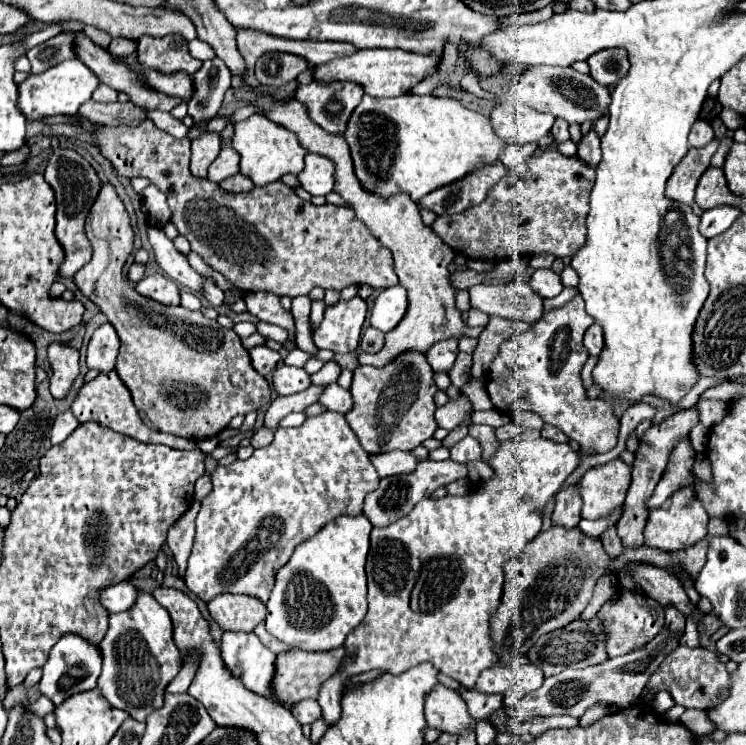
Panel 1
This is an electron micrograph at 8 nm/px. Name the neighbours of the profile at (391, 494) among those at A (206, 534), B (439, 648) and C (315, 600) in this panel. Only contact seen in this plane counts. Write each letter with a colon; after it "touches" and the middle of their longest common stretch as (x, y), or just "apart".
A: touches (367, 493)
B: touches (401, 517)
C: touches (368, 519)

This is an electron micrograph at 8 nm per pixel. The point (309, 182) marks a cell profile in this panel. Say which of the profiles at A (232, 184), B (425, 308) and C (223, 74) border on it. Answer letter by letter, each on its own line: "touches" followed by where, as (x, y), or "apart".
A: apart
B: touches (331, 162)
C: apart

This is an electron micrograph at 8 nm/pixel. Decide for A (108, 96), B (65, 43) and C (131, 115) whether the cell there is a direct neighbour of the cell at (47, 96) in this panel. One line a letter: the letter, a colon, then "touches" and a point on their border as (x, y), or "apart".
A: touches (94, 90)
B: touches (52, 66)
C: touches (82, 104)

